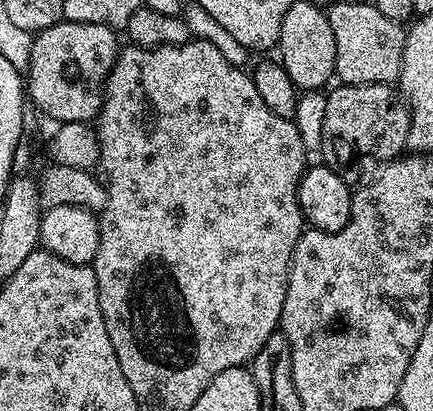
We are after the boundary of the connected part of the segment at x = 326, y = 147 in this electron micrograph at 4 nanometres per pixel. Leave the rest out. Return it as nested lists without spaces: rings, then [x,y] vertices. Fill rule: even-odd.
[[[351,83],[337,85],[333,92],[325,95],[325,113],[323,115],[323,137],[319,154],[320,162],[329,167],[343,181],[356,184],[361,175],[361,155],[369,159],[392,161],[406,150],[409,141],[409,108],[398,88],[387,83]]]

